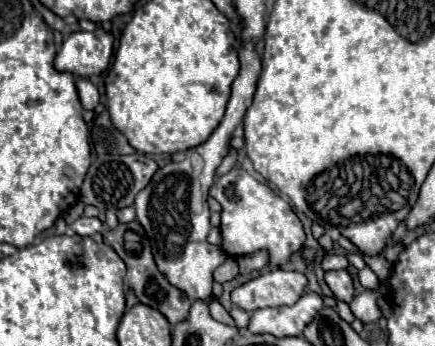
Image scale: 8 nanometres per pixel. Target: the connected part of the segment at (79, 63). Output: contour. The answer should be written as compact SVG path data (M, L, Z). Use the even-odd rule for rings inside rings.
M106 31L72 33L54 59L56 71L68 71L76 77L90 79L92 75L102 75L110 65L114 37Z

